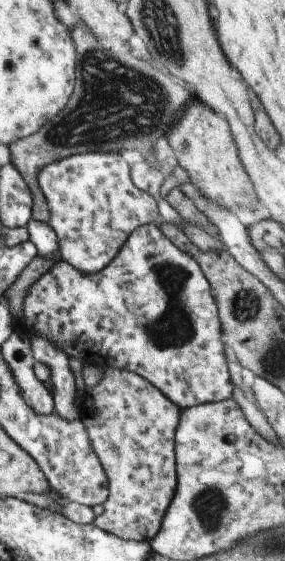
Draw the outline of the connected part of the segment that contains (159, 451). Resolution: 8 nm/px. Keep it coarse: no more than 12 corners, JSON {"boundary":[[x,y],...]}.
{"boundary":[[104,369],[79,418],[108,479],[92,524],[150,542],[180,409]]}

